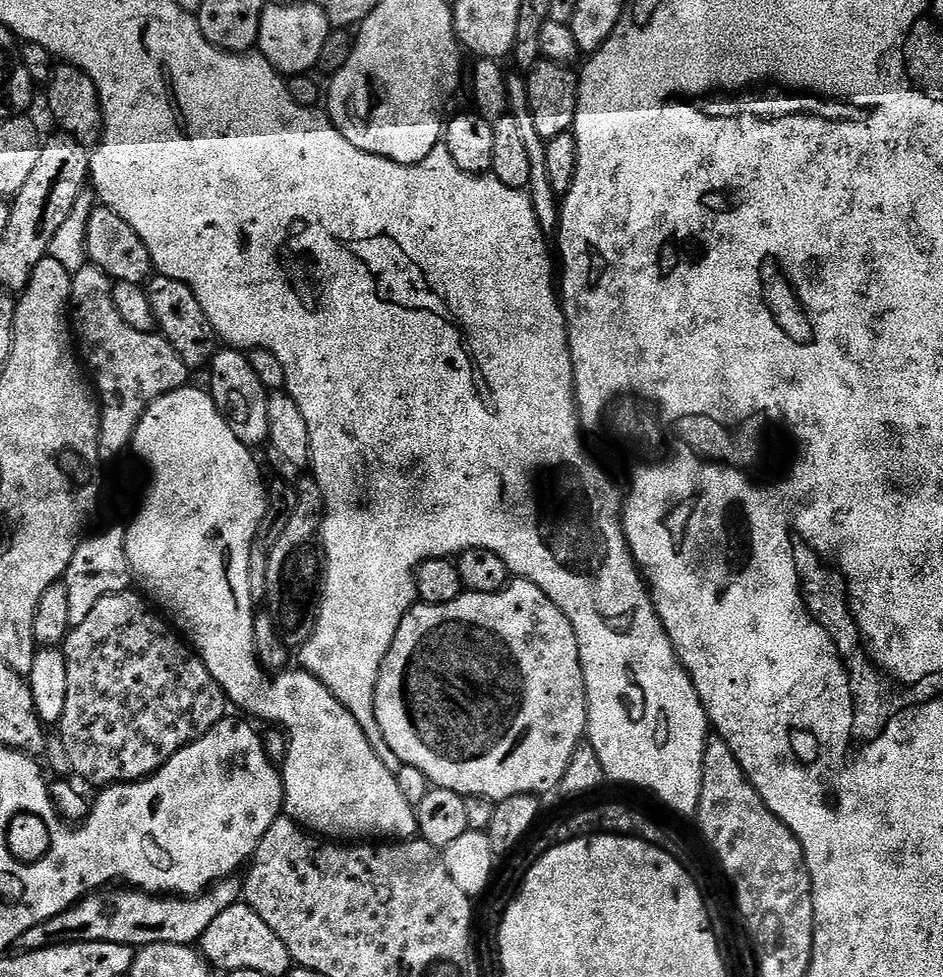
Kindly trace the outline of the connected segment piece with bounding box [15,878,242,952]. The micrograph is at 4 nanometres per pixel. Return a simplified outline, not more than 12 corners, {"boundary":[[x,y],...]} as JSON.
{"boundary":[[239,879],[195,898],[127,886],[32,926],[53,944],[195,945],[242,896]]}

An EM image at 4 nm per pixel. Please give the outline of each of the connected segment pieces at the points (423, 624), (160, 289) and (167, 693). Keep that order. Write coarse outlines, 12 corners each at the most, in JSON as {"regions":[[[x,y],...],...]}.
{"regions":[[[534,582],[417,602],[376,683],[435,787],[551,793],[588,729]],[[156,274],[146,287],[159,335],[189,370],[218,337],[190,286]],[[143,595],[62,645],[71,775],[147,780],[230,708]]]}

